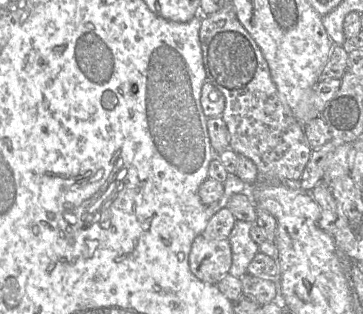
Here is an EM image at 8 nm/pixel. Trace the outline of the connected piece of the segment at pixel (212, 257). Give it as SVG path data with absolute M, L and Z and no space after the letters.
M197 236L189 253L189 269L200 281L217 284L229 273L232 264L231 246L227 239L208 240Z

